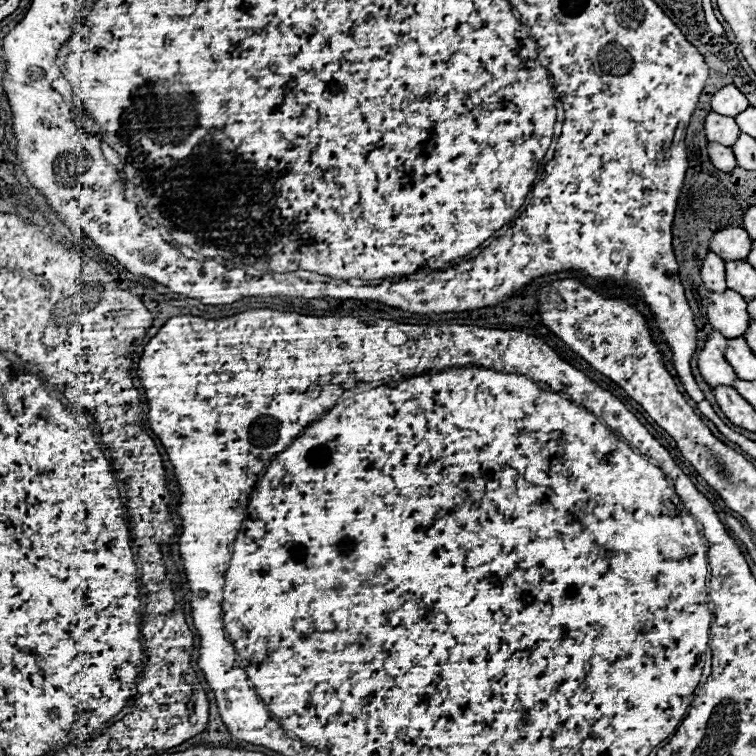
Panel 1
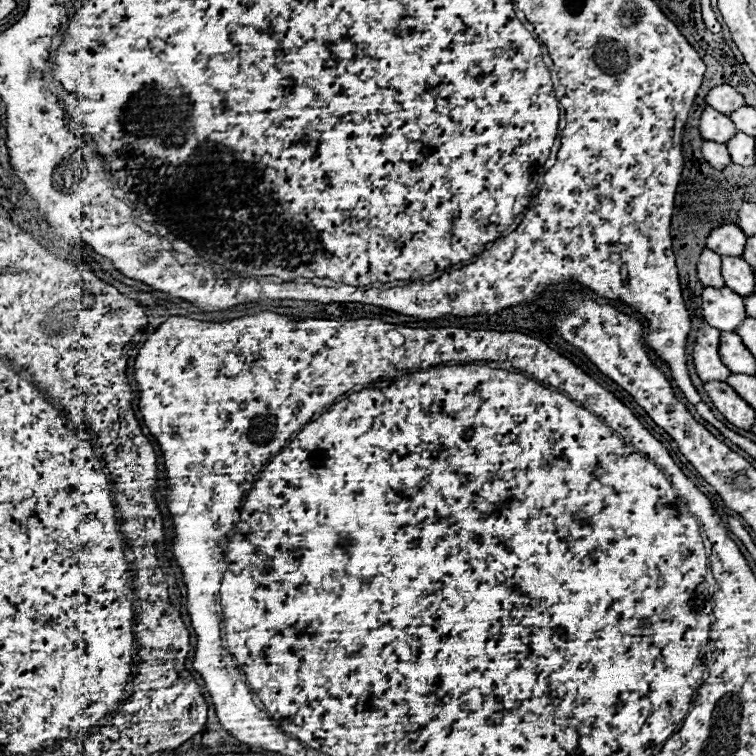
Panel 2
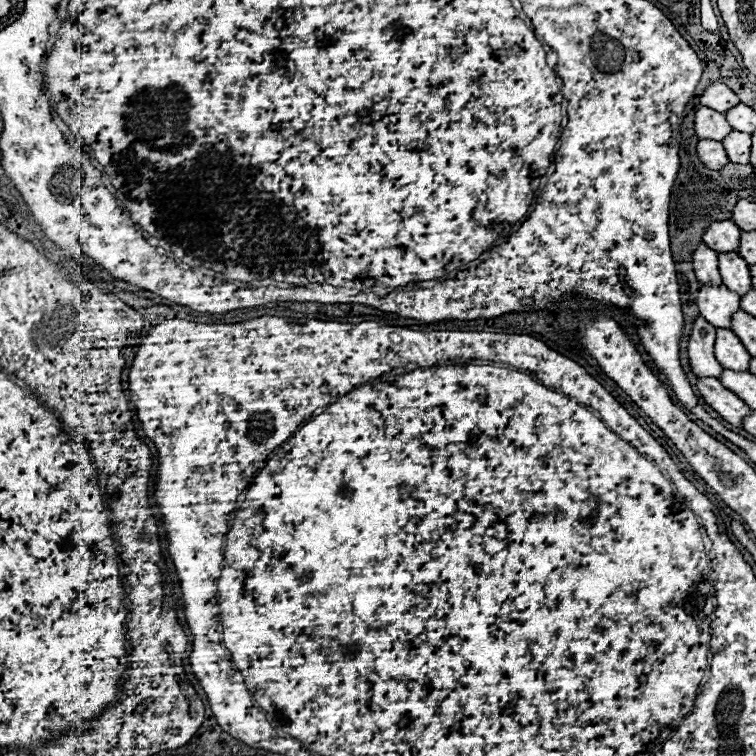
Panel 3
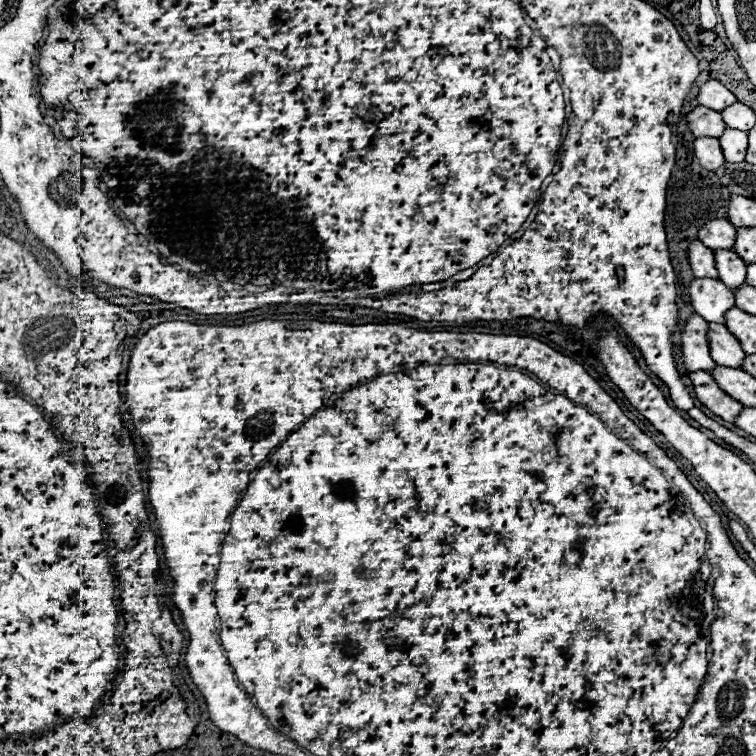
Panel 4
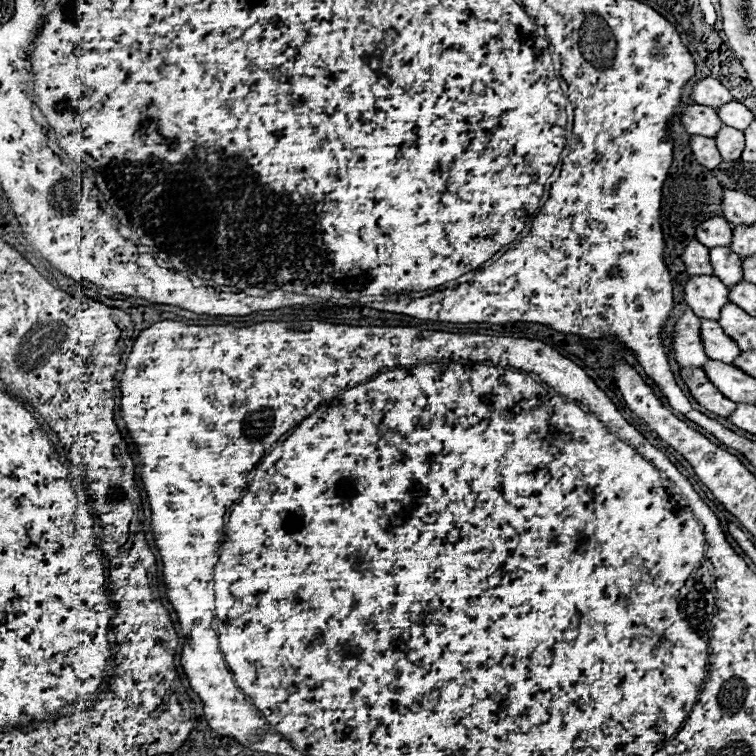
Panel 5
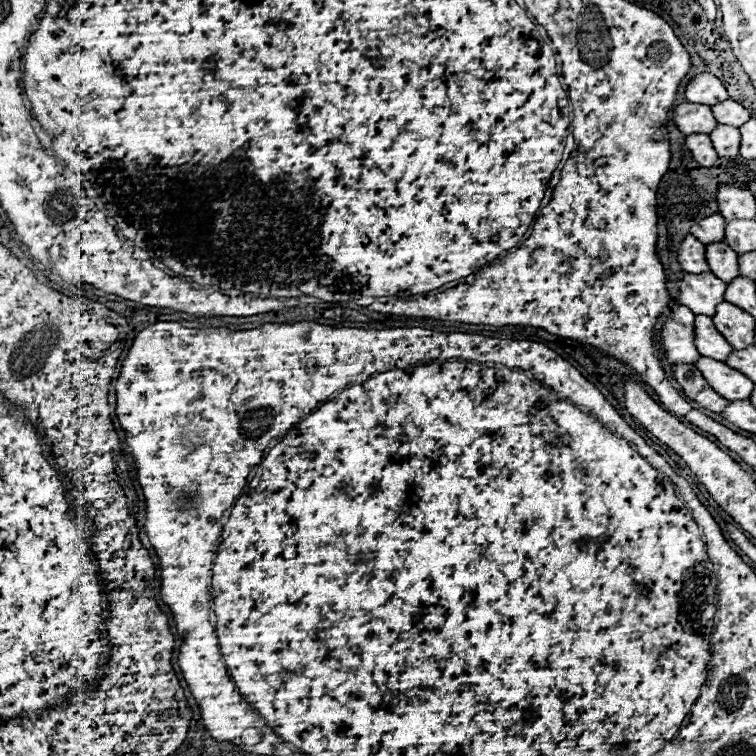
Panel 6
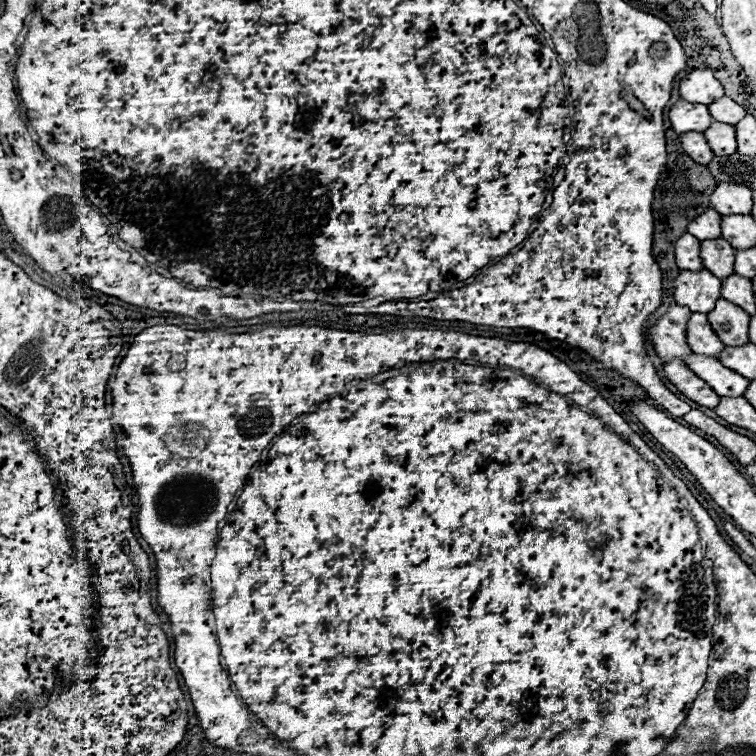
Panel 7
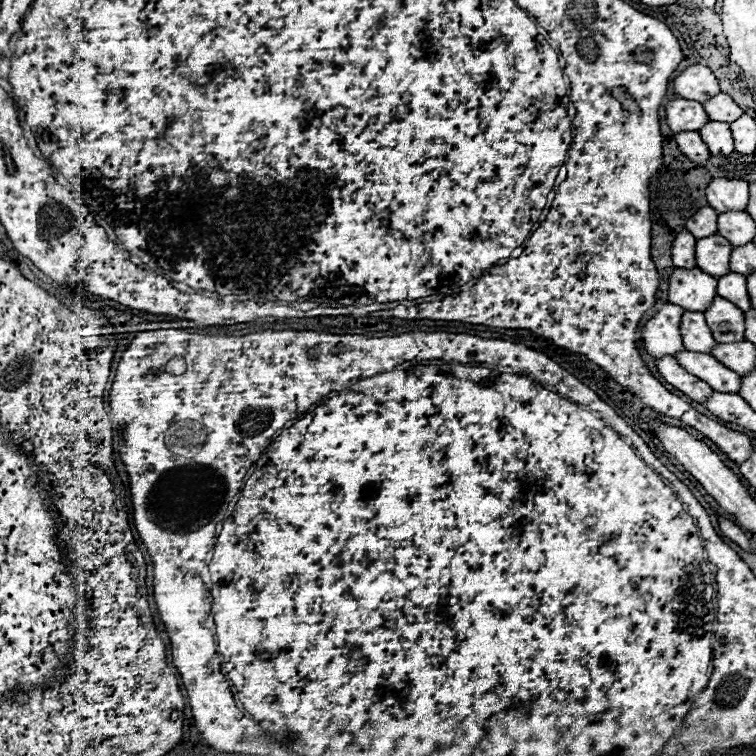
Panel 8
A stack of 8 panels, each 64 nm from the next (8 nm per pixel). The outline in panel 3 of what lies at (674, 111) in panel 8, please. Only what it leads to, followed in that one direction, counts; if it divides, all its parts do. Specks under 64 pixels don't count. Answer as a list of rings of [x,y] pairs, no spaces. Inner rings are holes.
[[[706,106],[698,108],[694,126],[696,126],[698,138],[708,138],[708,140],[718,140],[718,142],[722,142],[726,134],[732,132],[732,126],[726,122],[726,116]]]

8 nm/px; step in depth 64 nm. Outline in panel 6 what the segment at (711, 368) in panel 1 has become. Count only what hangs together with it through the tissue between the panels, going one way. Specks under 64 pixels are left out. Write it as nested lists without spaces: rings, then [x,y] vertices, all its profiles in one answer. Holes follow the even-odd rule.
[[[680,306],[666,318],[660,330],[662,348],[672,364],[694,364],[700,358],[694,344],[694,318],[686,306]]]

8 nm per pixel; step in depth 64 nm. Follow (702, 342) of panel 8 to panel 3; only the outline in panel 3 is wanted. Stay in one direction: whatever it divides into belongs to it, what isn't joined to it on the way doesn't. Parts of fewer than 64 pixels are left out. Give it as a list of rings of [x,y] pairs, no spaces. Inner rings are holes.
[[[716,330],[716,346],[714,354],[718,362],[736,372],[746,372],[750,370],[750,354],[746,354],[746,348],[742,342],[738,342],[738,336],[732,330]]]

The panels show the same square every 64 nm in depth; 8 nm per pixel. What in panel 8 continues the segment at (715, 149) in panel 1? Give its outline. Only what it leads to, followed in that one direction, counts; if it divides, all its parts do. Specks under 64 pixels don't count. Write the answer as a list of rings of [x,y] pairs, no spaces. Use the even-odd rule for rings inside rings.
[[[680,132],[674,138],[676,138],[678,148],[682,150],[682,154],[688,156],[692,162],[702,164],[702,162],[706,162],[706,158],[710,158],[708,146],[702,142],[698,132]]]

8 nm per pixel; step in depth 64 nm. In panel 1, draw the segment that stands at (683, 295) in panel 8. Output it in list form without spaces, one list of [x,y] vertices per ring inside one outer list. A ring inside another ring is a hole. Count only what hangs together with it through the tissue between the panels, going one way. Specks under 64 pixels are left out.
[[[726,290],[724,294],[710,292],[708,296],[710,306],[708,306],[708,320],[714,326],[714,330],[722,332],[726,338],[740,338],[748,326],[750,326],[750,316],[746,310],[746,300],[734,292]]]

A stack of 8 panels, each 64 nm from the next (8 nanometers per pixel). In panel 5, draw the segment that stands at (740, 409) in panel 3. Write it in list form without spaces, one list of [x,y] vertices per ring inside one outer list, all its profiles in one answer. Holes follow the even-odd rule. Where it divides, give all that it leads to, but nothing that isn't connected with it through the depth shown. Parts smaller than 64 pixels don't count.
[[[682,368],[680,378],[686,382],[690,394],[698,400],[698,404],[704,406],[706,410],[710,410],[722,418],[730,418],[730,414],[736,410],[736,402],[722,396],[714,388],[714,384],[708,382],[706,372],[702,368]]]

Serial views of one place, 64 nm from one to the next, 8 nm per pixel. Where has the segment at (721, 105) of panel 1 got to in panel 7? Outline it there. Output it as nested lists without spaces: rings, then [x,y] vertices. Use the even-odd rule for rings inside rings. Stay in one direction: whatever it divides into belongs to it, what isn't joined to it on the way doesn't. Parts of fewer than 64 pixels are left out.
[[[700,68],[700,70],[692,70],[686,78],[680,80],[680,94],[686,102],[708,106],[710,102],[714,102],[714,98],[724,96],[724,88],[714,78],[712,70]]]

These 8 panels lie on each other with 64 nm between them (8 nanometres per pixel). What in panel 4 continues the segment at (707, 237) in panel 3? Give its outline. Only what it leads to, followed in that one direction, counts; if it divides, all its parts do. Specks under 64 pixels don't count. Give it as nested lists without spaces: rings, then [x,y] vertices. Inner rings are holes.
[[[718,218],[718,220],[704,224],[698,230],[698,240],[704,242],[712,250],[730,250],[730,248],[734,248],[736,228],[728,220]]]

